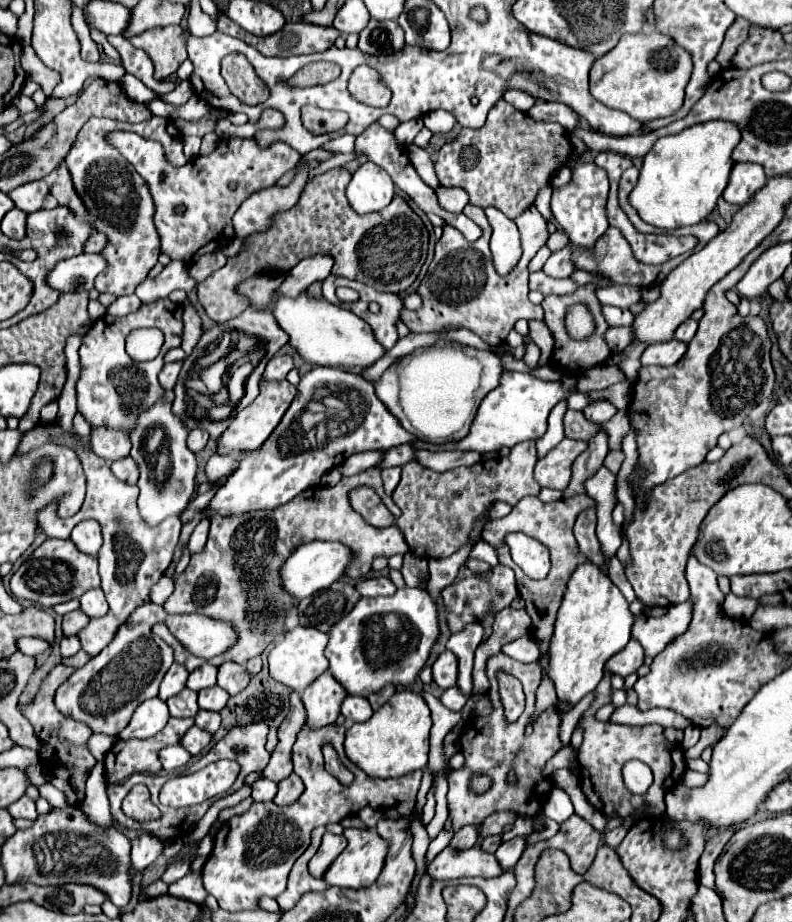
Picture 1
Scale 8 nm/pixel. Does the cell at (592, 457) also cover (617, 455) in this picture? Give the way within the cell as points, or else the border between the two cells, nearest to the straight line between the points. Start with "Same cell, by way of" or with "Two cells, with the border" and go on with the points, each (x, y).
Two cells, with the border (604, 467), (604, 461), (607, 457), (607, 454), (610, 452), (610, 449)

